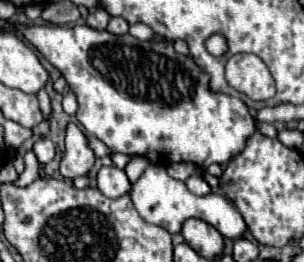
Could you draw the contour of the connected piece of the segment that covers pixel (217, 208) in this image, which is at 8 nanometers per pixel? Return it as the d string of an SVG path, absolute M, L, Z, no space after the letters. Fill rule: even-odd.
M151 164L141 178L133 184L133 192L131 192L131 200L139 212L139 216L149 222L149 224L157 224L161 228L165 228L169 234L179 234L181 226L185 220L189 218L199 218L205 220L207 224L211 224L213 228L217 228L225 238L241 238L243 232L247 230L241 214L237 212L237 208L231 204L229 198L219 196L219 194L207 194L207 196L195 196L187 190L185 182L175 180L167 174L167 170L159 164Z

